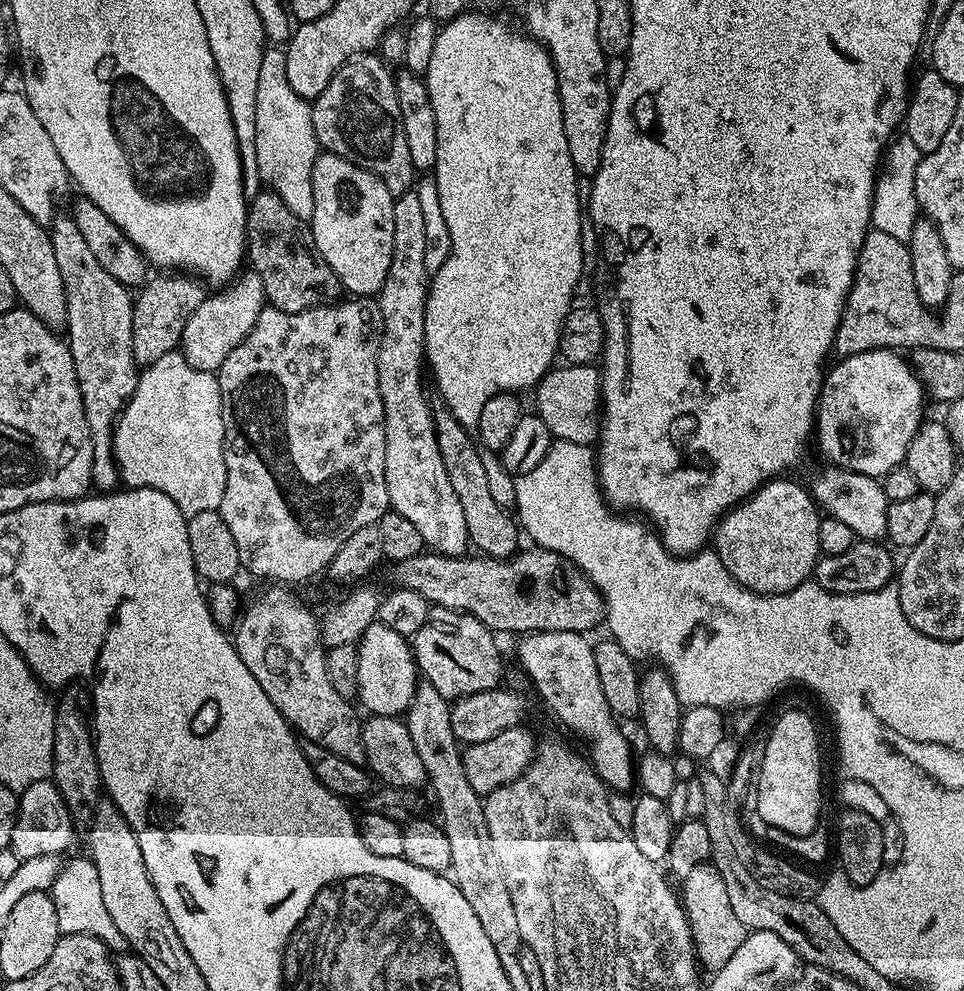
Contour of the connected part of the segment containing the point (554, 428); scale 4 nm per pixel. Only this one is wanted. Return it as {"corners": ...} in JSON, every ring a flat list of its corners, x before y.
{"corners":[[595,363,569,364,564,368,553,366,536,384,535,415,546,422,553,437,566,442,578,442,589,446,597,443,600,435,600,421,602,419,602,401,600,398,601,369]]}

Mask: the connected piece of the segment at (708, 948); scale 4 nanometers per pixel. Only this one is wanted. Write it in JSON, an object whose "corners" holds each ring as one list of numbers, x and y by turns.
{"corners":[[711,862,690,870,679,881,678,895,684,905,684,913,692,935,692,950,696,955,699,967,711,974,722,970,726,962,738,951,738,946,748,937,750,929,734,914,734,906,730,906,730,897,726,891,726,882,722,882,722,874]]}

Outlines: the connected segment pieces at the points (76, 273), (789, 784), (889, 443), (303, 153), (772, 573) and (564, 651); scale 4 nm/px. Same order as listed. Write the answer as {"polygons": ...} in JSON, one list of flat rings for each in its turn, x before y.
{"polygons":[[[60,214,50,225,52,249,58,262,58,274,62,274,64,293,66,294,66,343,74,358,74,370,78,374,78,390,82,394,82,406,86,410,86,426,90,426,90,438,94,446,94,462,92,463,92,488,101,493,113,491,121,483,120,468,114,458,112,449,112,432,120,413,124,411,128,400,134,394,138,379,138,365,132,350,132,305,134,296,127,287,119,284,102,268,94,258,86,239,72,220,71,215]],[[784,712,767,733,761,764,761,776,754,784,756,811,770,826,786,830,786,834,805,836,821,823,820,820,820,736,816,724,804,712]],[[874,348,845,356,836,362,840,364,833,363,827,369,824,386,820,389,820,402,816,406,814,444,820,447,829,465,877,478,903,465,906,450,926,416,926,393,911,363,900,356,903,355,899,351,890,348]],[[270,46,265,49,262,58,261,69,258,77,257,106,255,121,254,150,257,152,258,177,261,181,265,180,267,187,298,218,305,222,311,221,314,214,314,186,312,185,312,171,314,162,318,155,318,145,314,134,314,122,312,121,312,106,309,101,304,100,290,87,290,81,286,78,286,60,283,49]],[[789,478,770,480,753,496,746,497,720,519,714,533,714,550,722,558,722,566,730,570,730,574,744,588,752,592,760,592,764,596,782,594,797,588,813,575,818,557,821,555,818,542,818,526,822,519,821,509,812,498,807,487,795,484]],[[530,632,519,637,520,664,526,675,532,679,537,690,544,695,544,704,569,728,588,739,588,748,592,751,590,763,609,789,624,792,634,784,634,755,624,732,619,728,617,717,612,715,602,692,602,681,598,678,598,666,594,664,594,647,588,644,589,637,578,632]]]}

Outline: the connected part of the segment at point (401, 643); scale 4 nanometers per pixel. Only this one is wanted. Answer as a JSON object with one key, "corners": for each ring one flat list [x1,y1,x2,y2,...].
{"corners":[[377,622,366,626,362,638,358,641,356,653,358,654,356,694,359,703,364,703,365,713,373,716,400,716,406,713,418,683,418,669,409,637]]}

